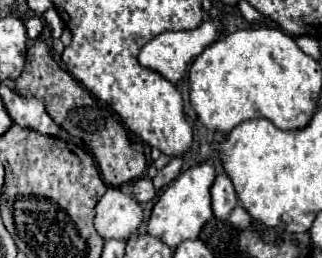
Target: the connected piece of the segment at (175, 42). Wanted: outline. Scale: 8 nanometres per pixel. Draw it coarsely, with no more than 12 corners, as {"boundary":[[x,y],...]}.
{"boundary":[[216,21],[166,31],[140,49],[138,63],[170,83],[222,31]]}

